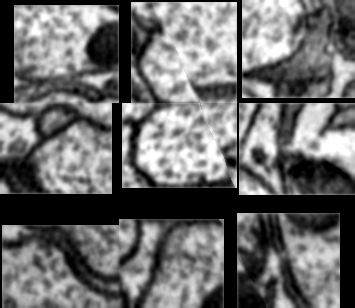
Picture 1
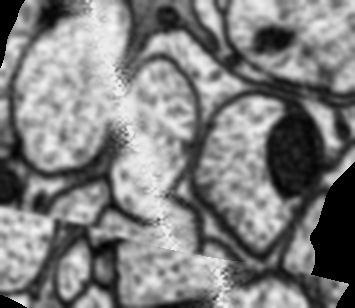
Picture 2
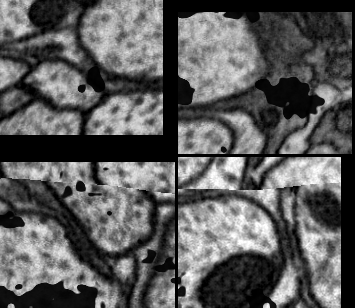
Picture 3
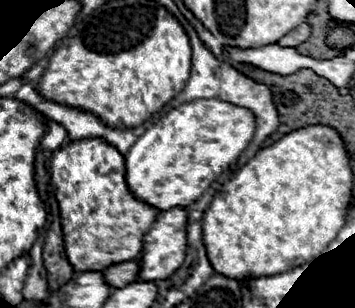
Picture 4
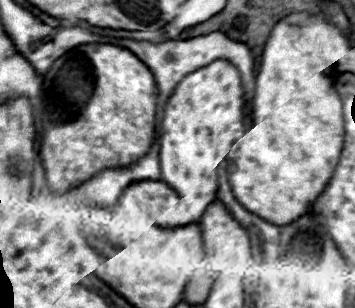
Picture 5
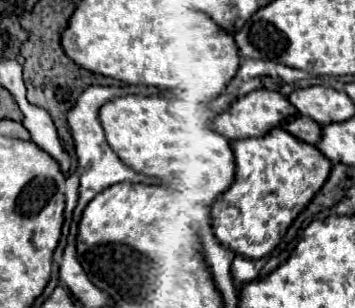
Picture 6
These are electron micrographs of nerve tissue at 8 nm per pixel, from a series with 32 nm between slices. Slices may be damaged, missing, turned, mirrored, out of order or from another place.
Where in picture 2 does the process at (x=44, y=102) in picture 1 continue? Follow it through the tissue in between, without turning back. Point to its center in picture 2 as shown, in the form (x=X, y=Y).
(x=75, y=273)

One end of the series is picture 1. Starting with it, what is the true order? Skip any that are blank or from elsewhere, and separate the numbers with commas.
1, 5, 4, 6, 3, 2

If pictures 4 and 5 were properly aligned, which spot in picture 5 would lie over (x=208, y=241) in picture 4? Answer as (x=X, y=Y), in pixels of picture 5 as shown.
(x=254, y=210)

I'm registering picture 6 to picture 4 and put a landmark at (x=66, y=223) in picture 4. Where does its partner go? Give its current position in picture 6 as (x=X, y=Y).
(x=300, y=204)

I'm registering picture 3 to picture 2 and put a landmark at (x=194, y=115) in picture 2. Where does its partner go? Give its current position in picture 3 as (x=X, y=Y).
(x=184, y=179)

